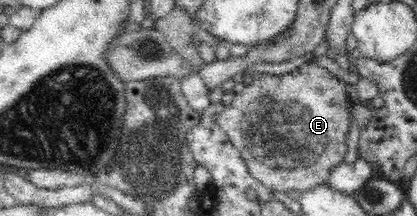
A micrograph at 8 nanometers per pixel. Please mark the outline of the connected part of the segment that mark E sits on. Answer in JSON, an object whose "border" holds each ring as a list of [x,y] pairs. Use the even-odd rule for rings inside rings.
{"border":[[[311,62],[305,63],[300,66],[300,68],[281,75],[271,74],[270,72],[260,74],[251,85],[245,87],[242,94],[234,97],[232,103],[226,106],[225,111],[223,111],[221,115],[218,115],[216,119],[217,124],[221,126],[221,129],[233,144],[233,147],[239,150],[240,156],[243,158],[251,177],[254,177],[261,185],[271,190],[286,192],[288,189],[297,189],[297,191],[300,192],[304,189],[311,189],[314,185],[325,184],[327,172],[333,169],[333,166],[339,165],[339,163],[344,161],[343,155],[345,155],[345,151],[347,151],[345,140],[347,139],[349,125],[347,109],[345,108],[347,101],[349,101],[349,97],[345,91],[345,83],[337,79],[336,76],[333,76],[326,68],[317,66],[317,64]]]}

